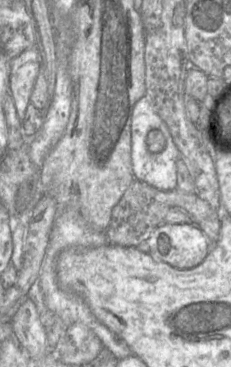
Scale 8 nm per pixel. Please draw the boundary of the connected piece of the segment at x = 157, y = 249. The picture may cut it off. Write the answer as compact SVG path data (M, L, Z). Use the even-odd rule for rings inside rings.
M162 223L149 236L149 254L177 269L199 265L212 244L203 231L186 223Z

